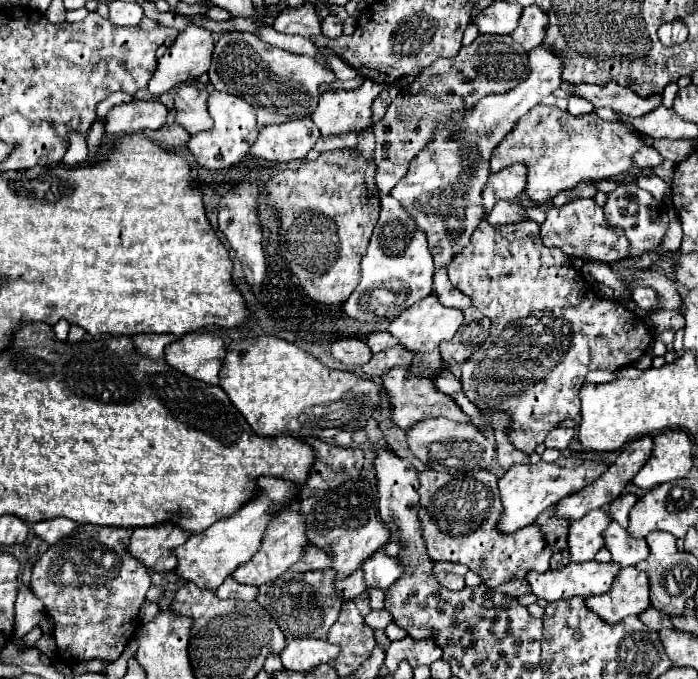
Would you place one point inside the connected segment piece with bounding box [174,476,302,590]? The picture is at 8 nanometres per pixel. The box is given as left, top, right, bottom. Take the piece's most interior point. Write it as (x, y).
(209, 558)

